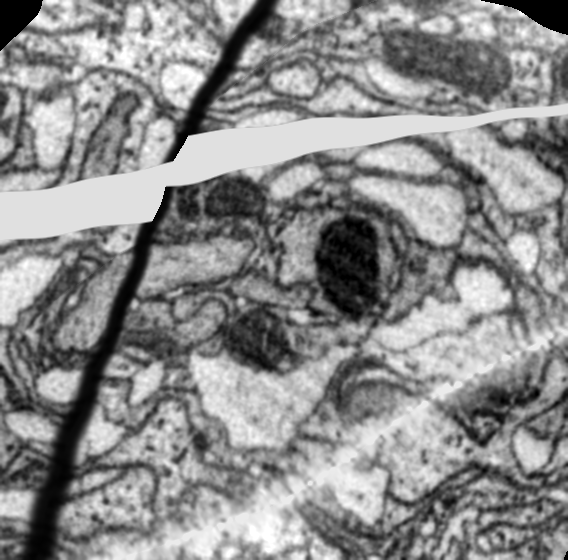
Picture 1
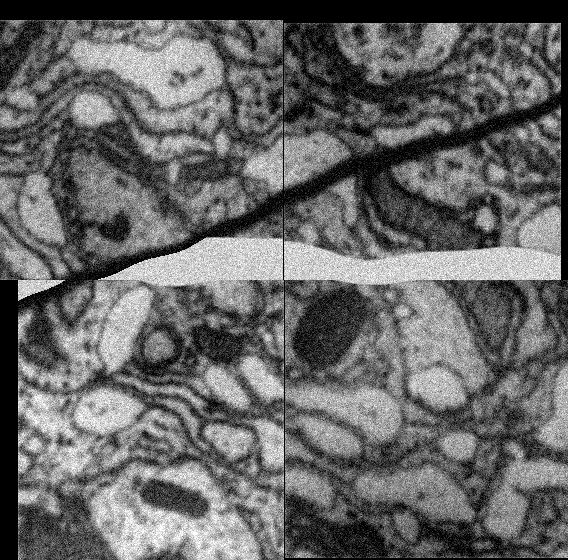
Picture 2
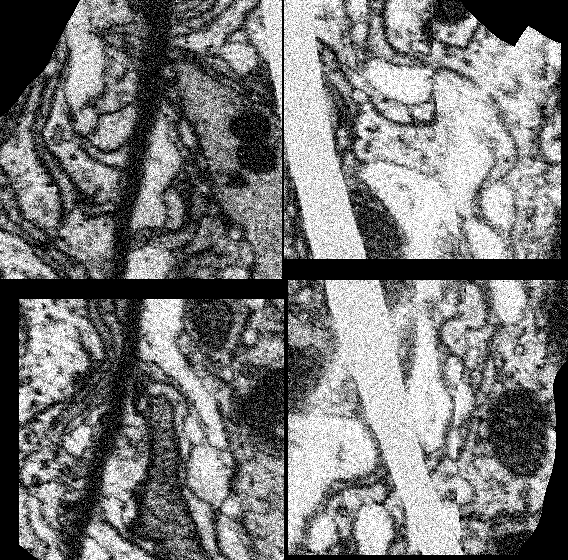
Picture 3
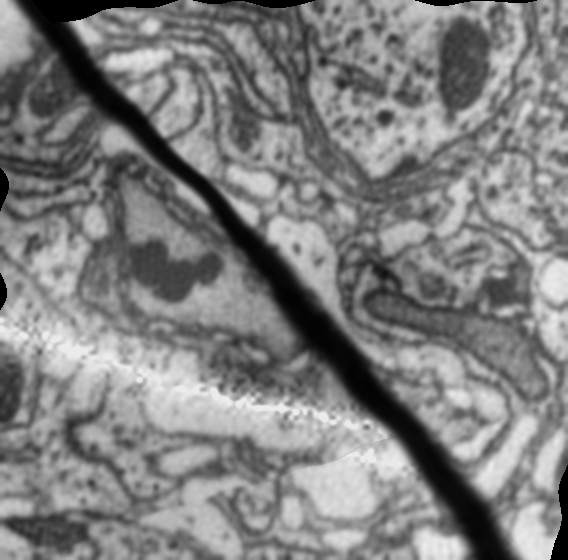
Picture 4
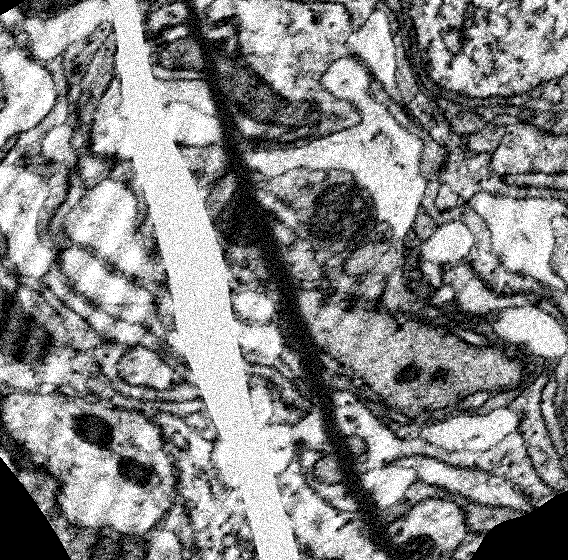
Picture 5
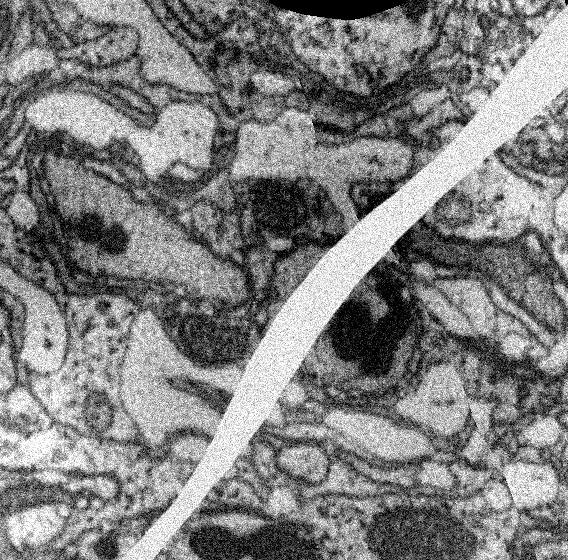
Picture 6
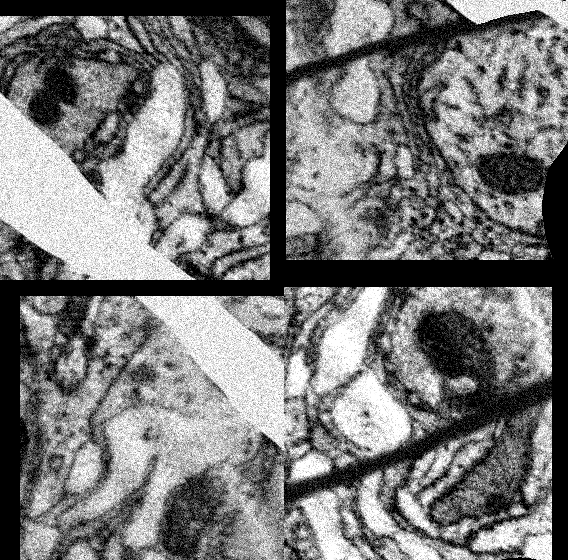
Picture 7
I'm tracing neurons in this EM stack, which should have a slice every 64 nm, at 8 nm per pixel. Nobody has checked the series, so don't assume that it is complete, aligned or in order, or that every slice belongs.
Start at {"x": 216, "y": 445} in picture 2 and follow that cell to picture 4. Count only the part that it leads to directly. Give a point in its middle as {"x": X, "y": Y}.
{"x": 255, "y": 504}

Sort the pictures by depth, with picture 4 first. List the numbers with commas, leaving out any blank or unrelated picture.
4, 3, 7, 6, 5, 1, 2

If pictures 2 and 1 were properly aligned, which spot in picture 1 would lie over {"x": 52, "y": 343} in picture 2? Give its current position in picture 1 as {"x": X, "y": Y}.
{"x": 105, "y": 107}

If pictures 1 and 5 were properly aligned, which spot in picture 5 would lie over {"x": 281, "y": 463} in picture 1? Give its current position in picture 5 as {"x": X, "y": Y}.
{"x": 392, "y": 110}

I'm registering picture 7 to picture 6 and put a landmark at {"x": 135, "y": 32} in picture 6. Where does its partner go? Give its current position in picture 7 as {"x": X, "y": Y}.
{"x": 219, "y": 207}

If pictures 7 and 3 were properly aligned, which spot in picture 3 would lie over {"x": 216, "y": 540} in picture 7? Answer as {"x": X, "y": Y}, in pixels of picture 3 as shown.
{"x": 311, "y": 288}

